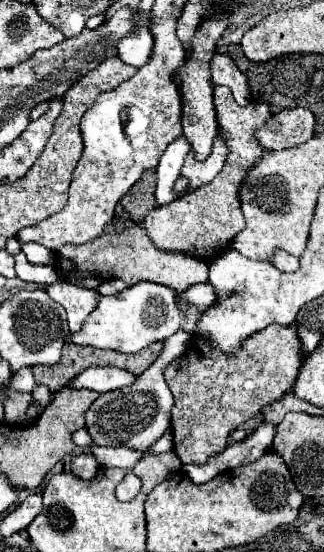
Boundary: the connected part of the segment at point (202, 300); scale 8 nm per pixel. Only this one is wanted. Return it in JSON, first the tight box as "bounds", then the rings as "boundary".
{"bounds":[176,283,216,309],"boundary":[[[198,283],[194,287],[190,287],[188,291],[182,291],[182,293],[176,293],[176,303],[184,309],[188,305],[194,305],[198,309],[206,309],[210,307],[214,301],[216,301],[216,293],[212,291],[212,287],[208,283]]]}

